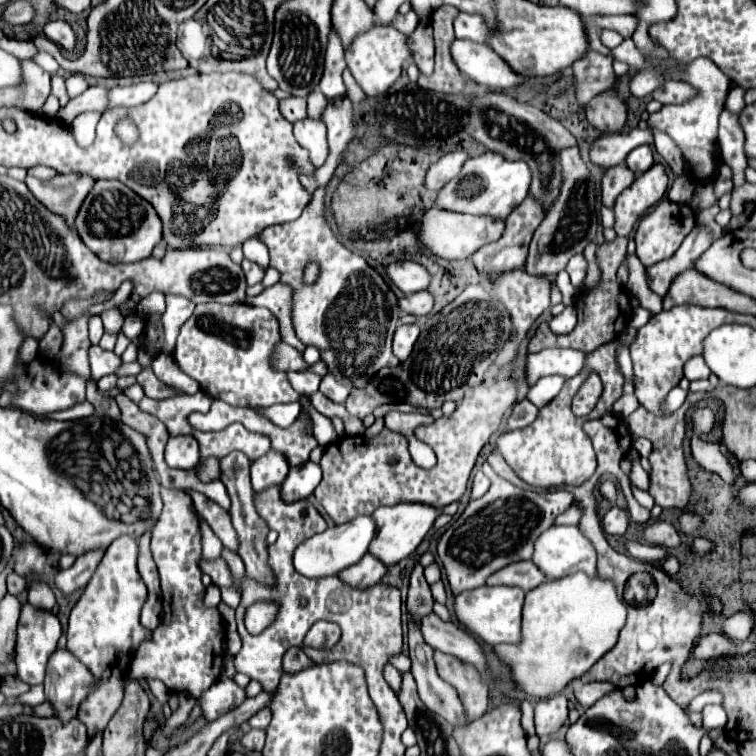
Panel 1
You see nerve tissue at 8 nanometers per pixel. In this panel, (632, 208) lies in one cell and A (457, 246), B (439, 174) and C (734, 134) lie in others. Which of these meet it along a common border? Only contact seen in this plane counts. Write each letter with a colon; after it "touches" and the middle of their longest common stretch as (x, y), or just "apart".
A: apart
B: apart
C: apart

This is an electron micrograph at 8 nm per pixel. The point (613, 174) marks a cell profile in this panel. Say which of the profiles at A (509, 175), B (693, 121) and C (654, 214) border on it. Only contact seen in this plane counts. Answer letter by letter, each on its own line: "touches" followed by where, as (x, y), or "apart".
A: apart
B: apart
C: apart

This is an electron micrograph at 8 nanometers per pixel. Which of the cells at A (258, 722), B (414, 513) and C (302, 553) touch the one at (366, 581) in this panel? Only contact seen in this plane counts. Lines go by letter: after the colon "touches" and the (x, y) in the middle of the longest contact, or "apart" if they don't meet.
A: apart
B: touches (377, 559)
C: touches (352, 564)

